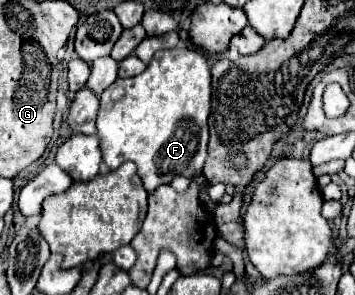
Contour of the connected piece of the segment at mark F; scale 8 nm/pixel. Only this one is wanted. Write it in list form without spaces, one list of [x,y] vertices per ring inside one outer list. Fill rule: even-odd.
[[[167,49],[157,51],[153,61],[137,77],[117,79],[105,93],[101,93],[101,107],[97,115],[97,137],[101,143],[103,161],[109,169],[117,169],[123,161],[133,161],[147,191],[171,183],[173,177],[195,179],[203,173],[207,159],[207,119],[211,111],[211,69],[205,53],[199,49]]]

